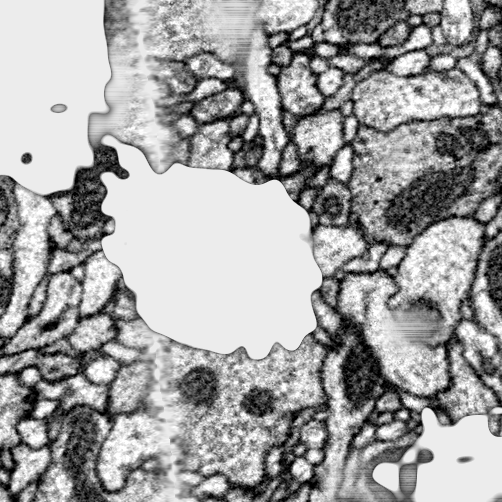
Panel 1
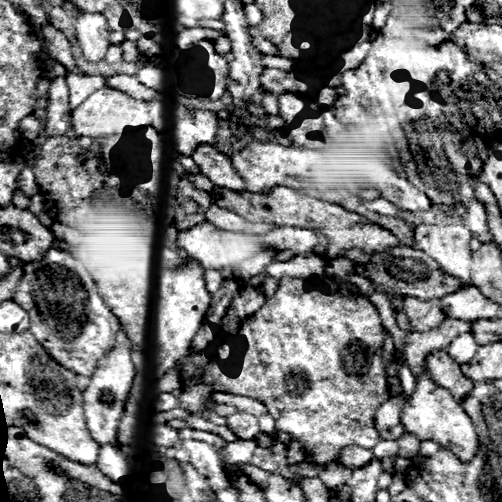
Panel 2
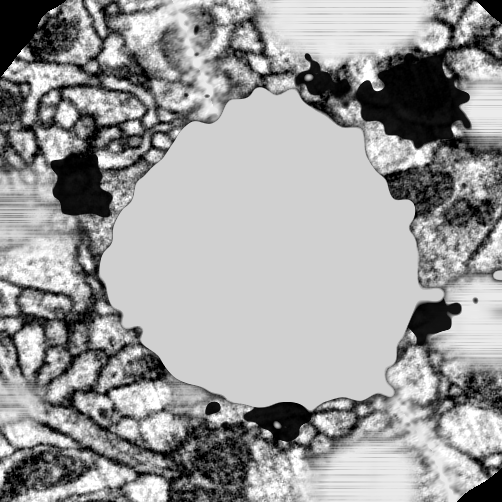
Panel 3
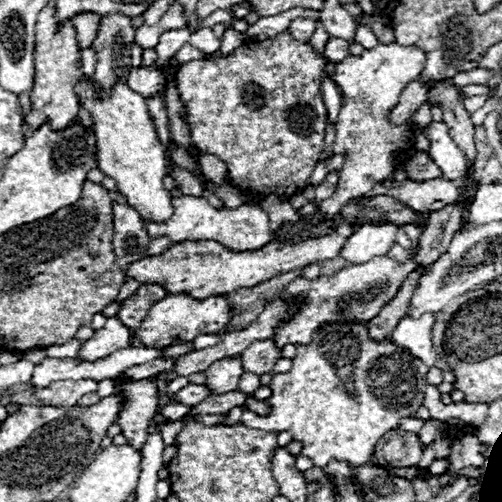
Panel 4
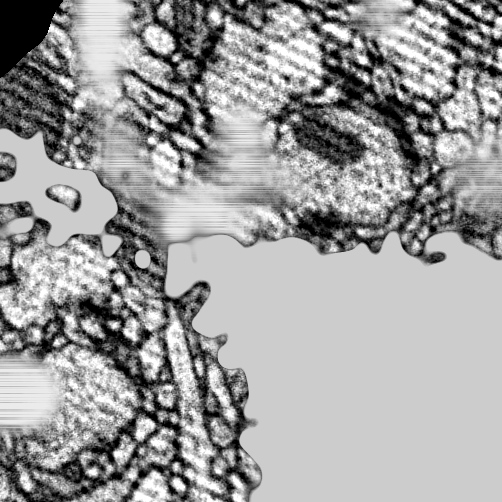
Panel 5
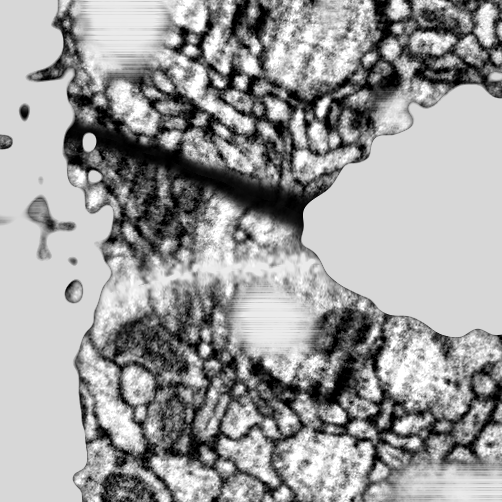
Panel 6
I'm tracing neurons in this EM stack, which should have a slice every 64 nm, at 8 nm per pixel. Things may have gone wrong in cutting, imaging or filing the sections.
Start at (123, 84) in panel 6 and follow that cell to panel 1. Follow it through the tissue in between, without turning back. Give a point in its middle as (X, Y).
(317, 138)

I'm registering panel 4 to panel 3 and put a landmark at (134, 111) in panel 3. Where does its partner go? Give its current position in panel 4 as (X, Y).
(221, 0)

